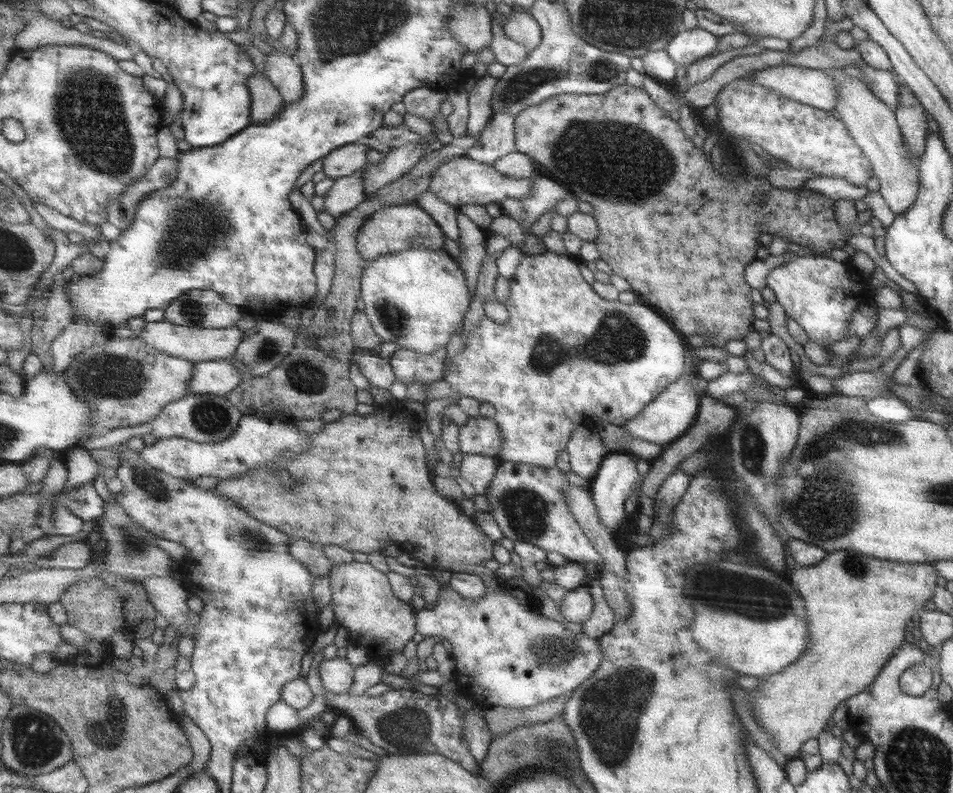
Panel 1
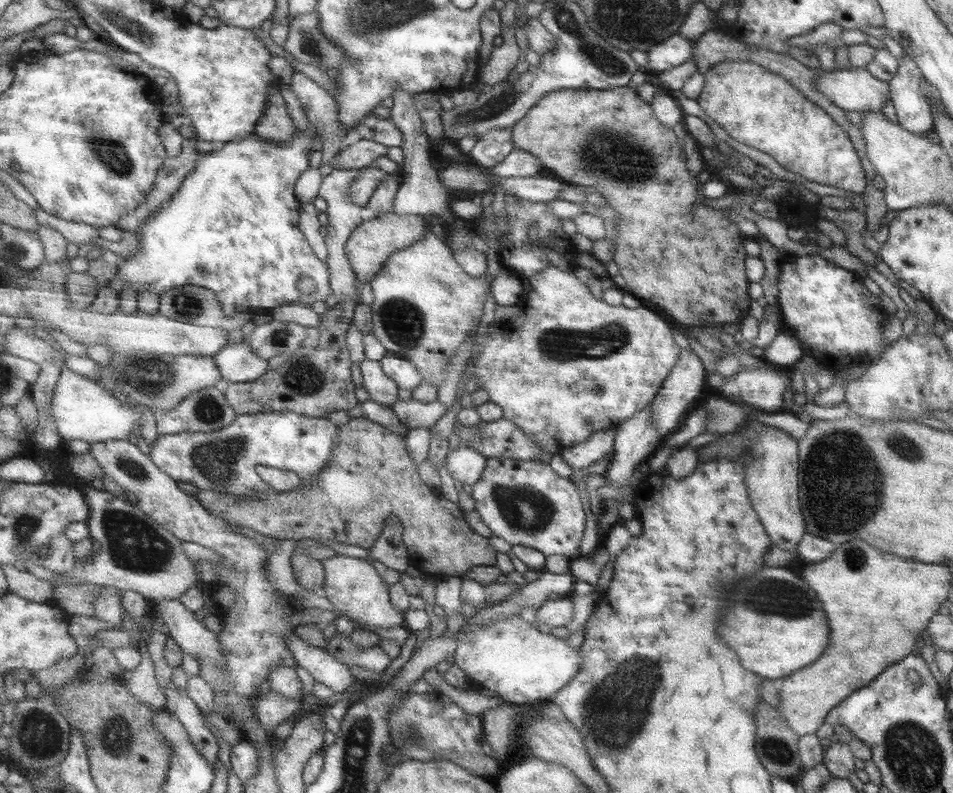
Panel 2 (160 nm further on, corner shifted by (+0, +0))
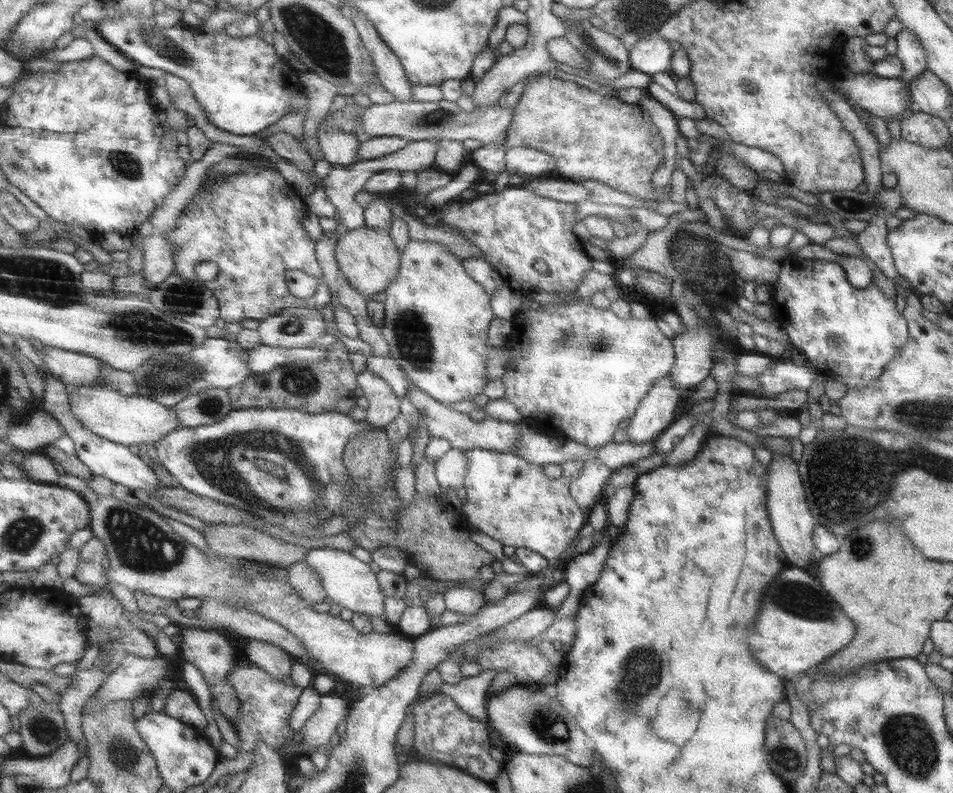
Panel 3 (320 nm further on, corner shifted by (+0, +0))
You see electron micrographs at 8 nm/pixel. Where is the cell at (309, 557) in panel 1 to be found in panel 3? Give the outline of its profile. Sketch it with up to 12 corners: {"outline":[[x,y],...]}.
{"outline":[[305,560],[289,583],[311,604],[330,601],[321,574]]}

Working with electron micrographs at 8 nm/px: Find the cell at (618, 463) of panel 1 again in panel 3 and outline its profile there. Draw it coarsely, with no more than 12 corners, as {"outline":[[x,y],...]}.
{"outline":[[657,378],[626,428],[628,441],[657,439],[674,422],[681,394]]}

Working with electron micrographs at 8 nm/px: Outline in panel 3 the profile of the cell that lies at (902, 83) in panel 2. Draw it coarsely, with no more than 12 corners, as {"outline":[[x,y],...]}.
{"outline":[[910,30],[896,34],[897,54],[909,82],[927,69],[927,52]]}

